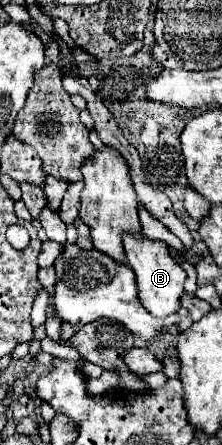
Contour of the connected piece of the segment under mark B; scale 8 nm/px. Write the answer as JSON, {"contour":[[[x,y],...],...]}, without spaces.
{"contour":[[[124,232],[124,252],[126,252],[126,262],[136,274],[138,282],[138,294],[142,306],[152,314],[152,316],[168,316],[178,312],[180,308],[180,296],[184,292],[184,280],[186,272],[184,268],[172,258],[170,246],[162,240],[152,240],[148,236],[140,234],[130,234]]]}

